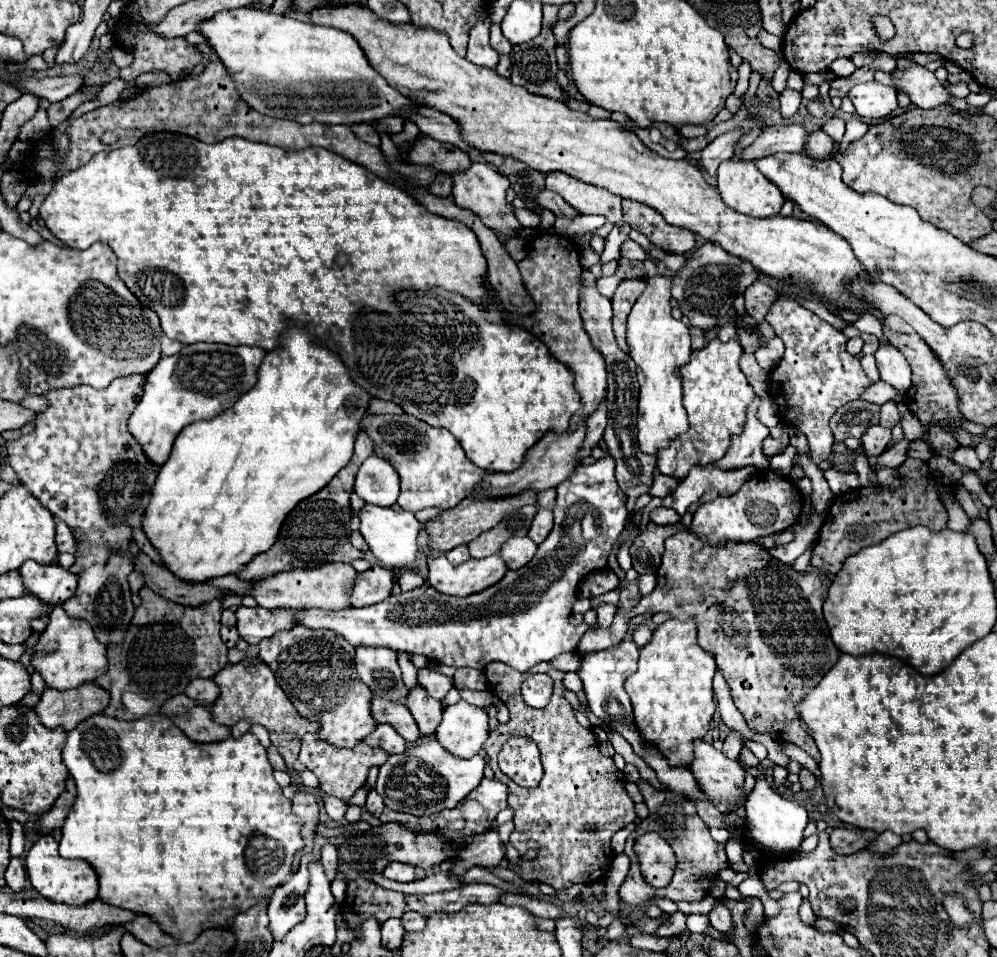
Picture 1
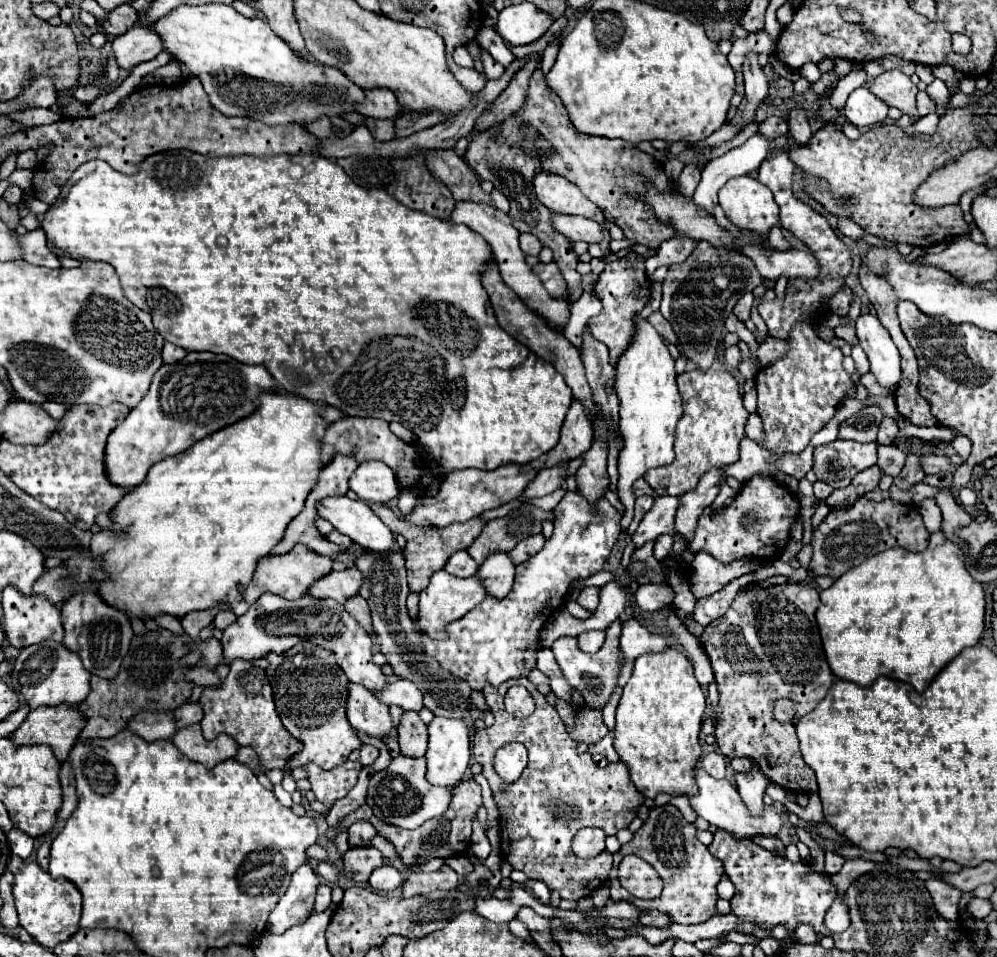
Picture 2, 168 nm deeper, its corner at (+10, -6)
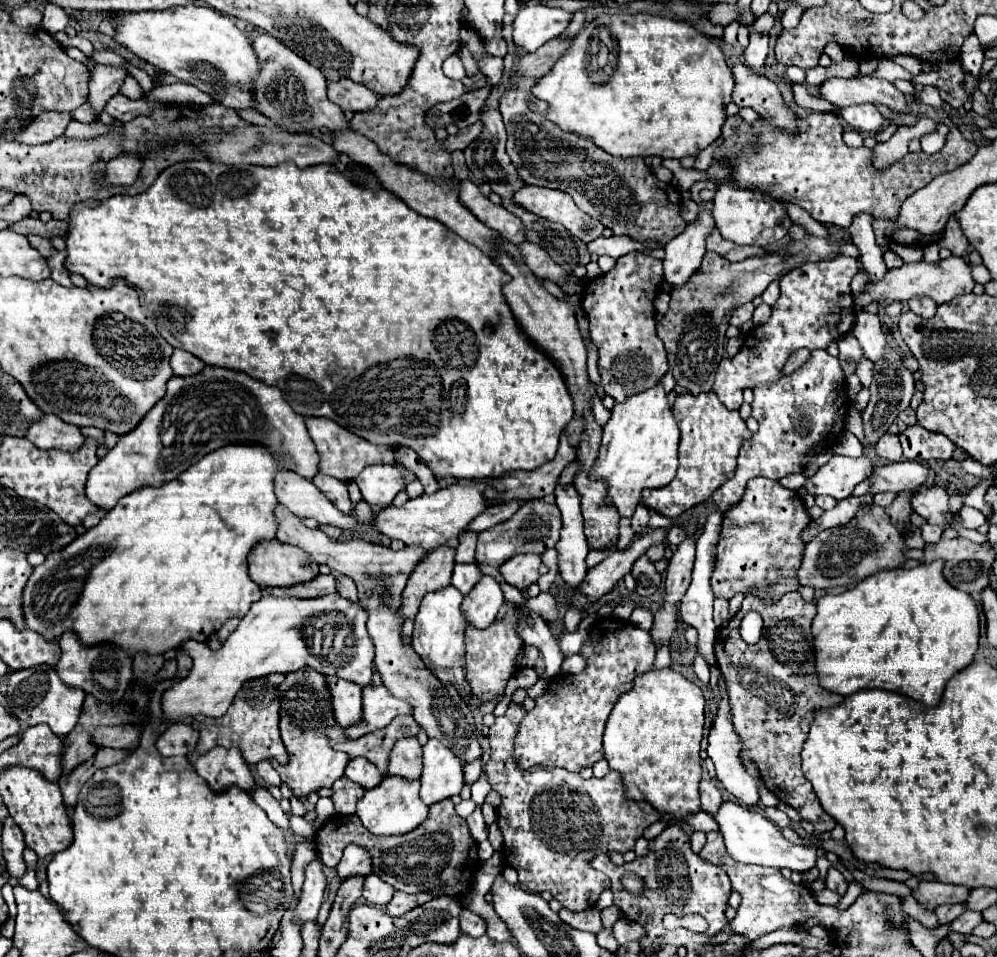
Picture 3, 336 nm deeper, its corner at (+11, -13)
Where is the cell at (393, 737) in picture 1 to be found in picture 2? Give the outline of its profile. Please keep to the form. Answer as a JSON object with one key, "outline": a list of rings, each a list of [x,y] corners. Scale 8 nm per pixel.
{"outline":[[[363,744],[359,750],[355,750],[355,754],[349,756],[349,760],[359,762],[359,764],[363,764],[363,766],[371,766],[371,764],[377,760],[377,756],[379,756],[379,750],[377,750],[375,746]]]}

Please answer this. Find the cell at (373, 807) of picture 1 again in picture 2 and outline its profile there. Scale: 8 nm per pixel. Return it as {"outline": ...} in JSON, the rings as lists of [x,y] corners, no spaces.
{"outline":[[[359,820],[349,828],[349,846],[371,846],[371,840],[375,836],[375,828],[369,822]]]}

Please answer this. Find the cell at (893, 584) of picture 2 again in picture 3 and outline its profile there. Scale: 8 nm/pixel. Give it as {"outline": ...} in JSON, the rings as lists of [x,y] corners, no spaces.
{"outline":[[[944,561],[916,565],[912,569],[878,571],[862,579],[854,589],[840,595],[824,595],[818,601],[818,615],[812,621],[820,685],[850,695],[858,689],[886,689],[902,693],[924,705],[936,705],[946,681],[972,663],[980,639],[980,617],[970,593],[952,587],[942,575]]]}

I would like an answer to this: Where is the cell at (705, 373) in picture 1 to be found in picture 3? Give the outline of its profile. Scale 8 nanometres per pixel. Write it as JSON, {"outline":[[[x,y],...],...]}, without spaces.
{"outline":[[[714,391],[708,393],[678,393],[674,403],[674,415],[680,425],[680,467],[678,475],[660,489],[644,489],[642,503],[650,509],[660,511],[666,517],[676,519],[686,509],[706,501],[718,485],[726,483],[736,469],[736,457],[742,445],[742,439],[750,439],[744,419],[738,411],[726,409]]]}

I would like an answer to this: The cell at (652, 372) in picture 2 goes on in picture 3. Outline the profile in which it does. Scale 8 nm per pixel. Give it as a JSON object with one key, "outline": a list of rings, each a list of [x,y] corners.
{"outline":[[[662,381],[654,387],[630,395],[622,403],[614,403],[612,417],[602,433],[602,461],[594,469],[594,477],[606,477],[608,501],[616,505],[622,517],[632,517],[646,487],[668,485],[678,469],[678,421],[668,405]]]}

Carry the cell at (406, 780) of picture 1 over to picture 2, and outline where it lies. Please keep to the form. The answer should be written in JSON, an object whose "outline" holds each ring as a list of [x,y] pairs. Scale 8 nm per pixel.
{"outline":[[[399,754],[391,760],[391,764],[377,772],[367,790],[367,804],[373,814],[385,824],[393,824],[399,828],[419,828],[425,820],[441,816],[451,802],[451,788],[433,786],[425,778],[425,758],[407,758]]]}

